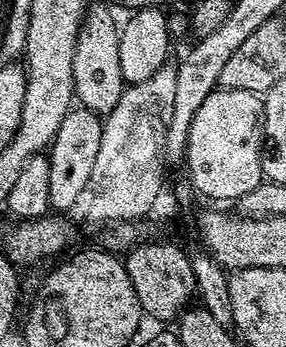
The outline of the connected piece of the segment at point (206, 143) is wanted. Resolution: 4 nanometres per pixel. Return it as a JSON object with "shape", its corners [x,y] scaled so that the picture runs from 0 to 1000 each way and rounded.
{"shape":[[[762,254],[724,277],[724,288],[710,288],[696,323],[682,323],[682,346],[668,346],[643,452],[643,464],[661,467],[657,522],[692,562],[836,576],[916,530],[923,334],[916,274],[885,271],[874,259]]]}

